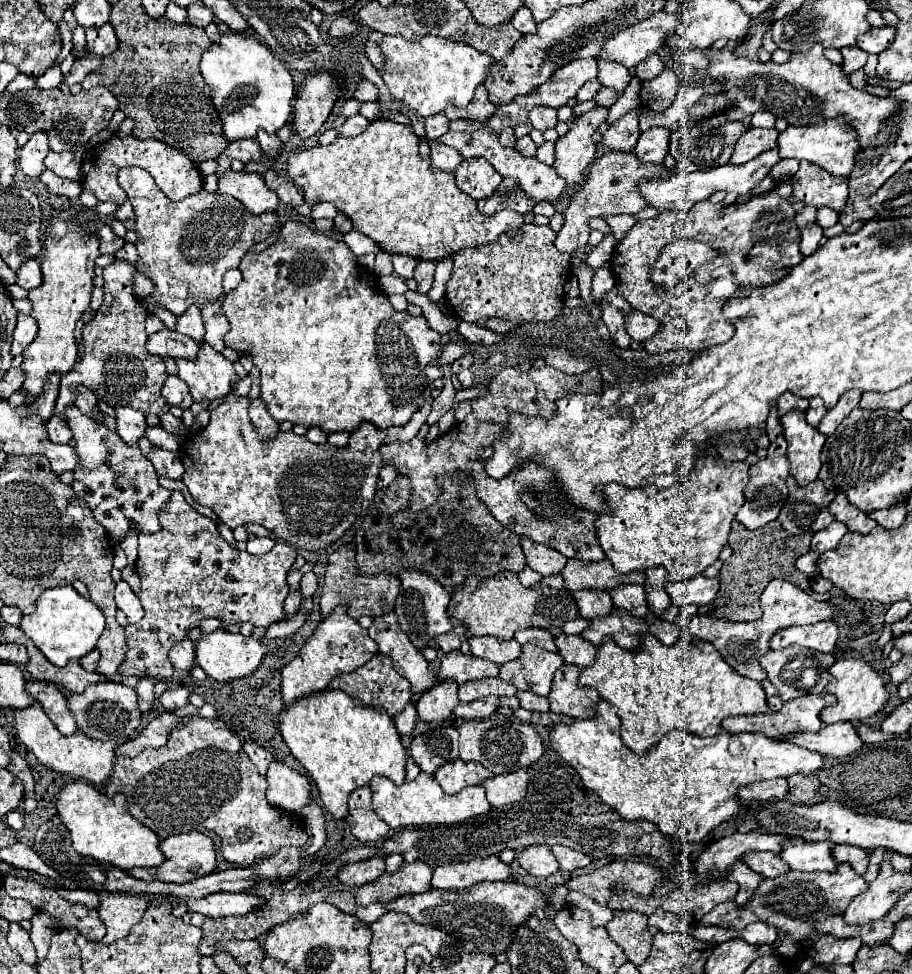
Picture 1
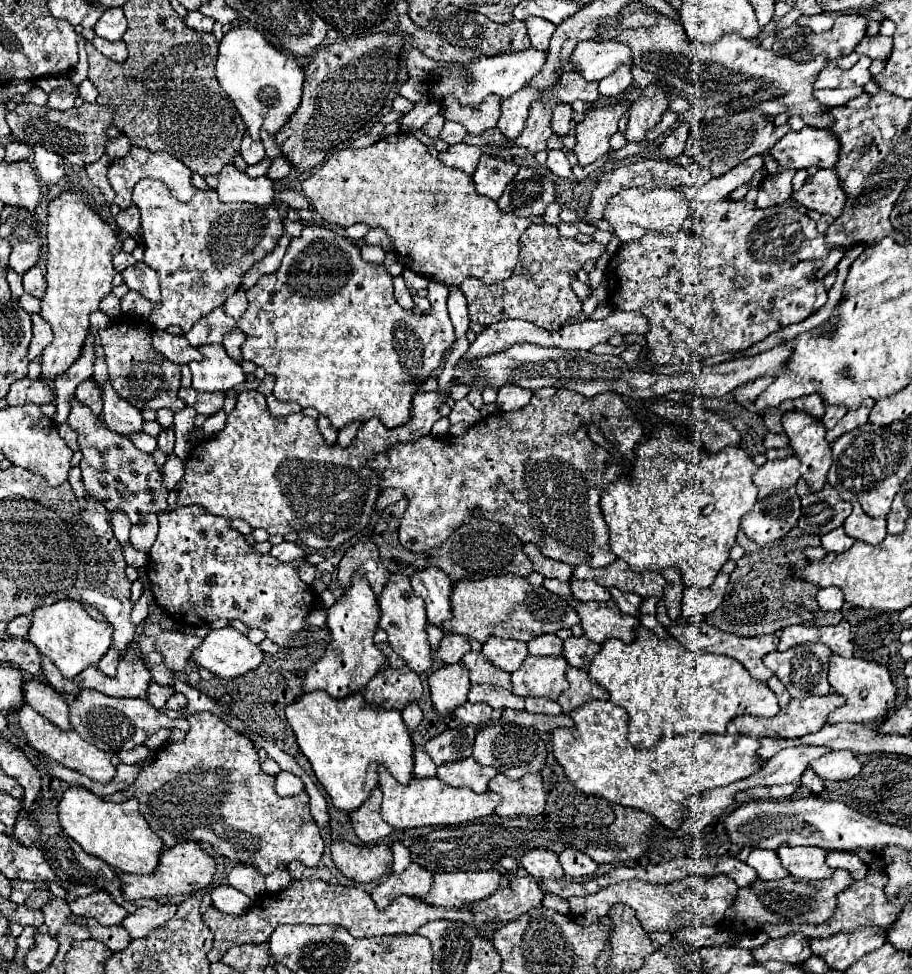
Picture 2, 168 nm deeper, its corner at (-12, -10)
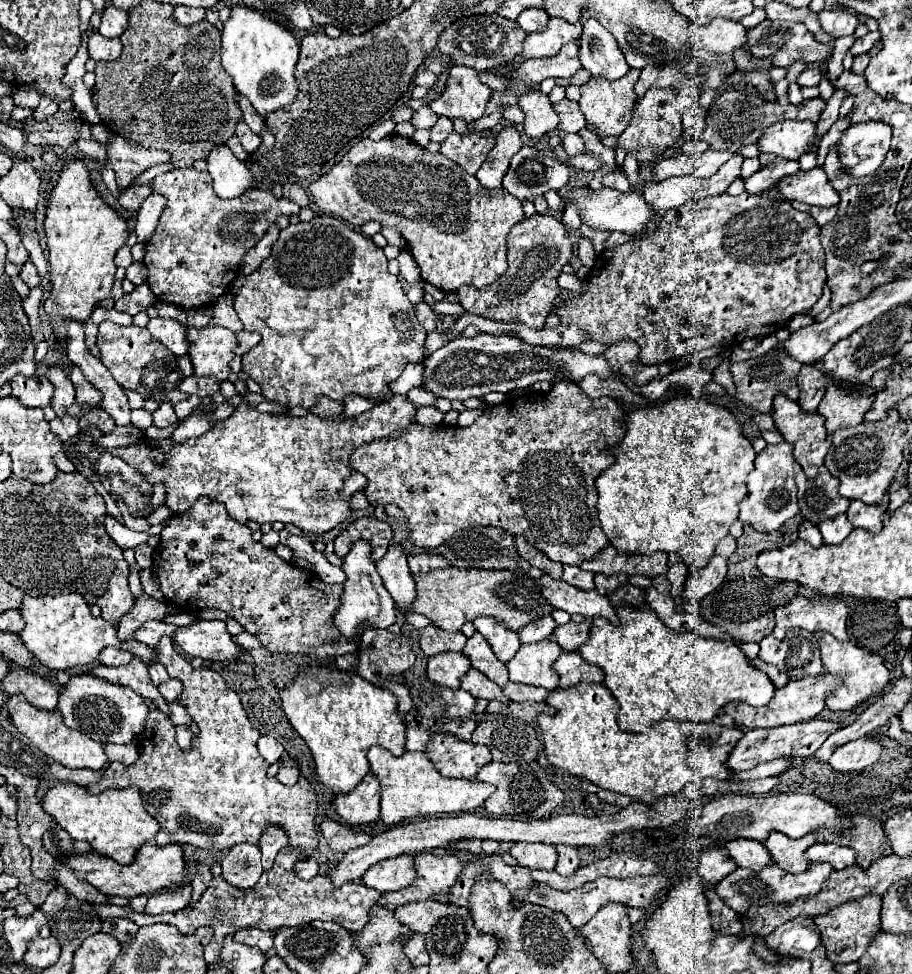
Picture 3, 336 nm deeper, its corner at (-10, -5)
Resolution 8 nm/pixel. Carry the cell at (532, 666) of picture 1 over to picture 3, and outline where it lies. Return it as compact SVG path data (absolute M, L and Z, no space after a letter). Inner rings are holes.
M554 640L522 644L514 658L506 662L510 680L554 690L558 686L558 676L552 664L560 656L560 650L562 648Z

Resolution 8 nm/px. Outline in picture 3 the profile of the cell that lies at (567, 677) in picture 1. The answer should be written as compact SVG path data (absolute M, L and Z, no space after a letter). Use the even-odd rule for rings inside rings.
M562 652L554 662L554 670L560 674L560 686L570 688L578 682L602 682L604 676L598 666L582 660L578 652Z

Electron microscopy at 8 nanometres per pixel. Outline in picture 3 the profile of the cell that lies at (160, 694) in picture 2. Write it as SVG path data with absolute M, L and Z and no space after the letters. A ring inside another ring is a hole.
M152 662L152 664L148 666L148 670L150 670L150 678L152 678L152 682L154 682L156 686L170 678L170 676L168 676L168 672L166 672L166 668L164 668L160 662Z

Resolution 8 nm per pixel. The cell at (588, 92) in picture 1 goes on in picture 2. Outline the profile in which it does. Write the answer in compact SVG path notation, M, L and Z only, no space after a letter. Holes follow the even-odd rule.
M626 65L618 67L618 71L612 73L610 77L604 77L602 81L598 81L600 95L620 95L630 85L632 85L632 73L630 73L630 67Z

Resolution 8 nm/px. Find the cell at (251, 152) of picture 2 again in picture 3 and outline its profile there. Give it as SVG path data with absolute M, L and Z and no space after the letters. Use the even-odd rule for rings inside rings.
M240 120L240 122L236 124L236 136L240 138L240 144L242 144L242 148L244 148L248 154L252 154L252 152L262 144L262 138L260 138L258 134L254 134L254 132L244 124L244 120Z

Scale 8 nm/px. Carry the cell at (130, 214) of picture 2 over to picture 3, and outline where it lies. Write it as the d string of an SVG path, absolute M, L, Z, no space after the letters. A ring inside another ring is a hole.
M132 184L132 186L128 186L126 190L122 190L120 192L120 204L126 208L126 210L130 210L130 212L136 212L138 208L140 208L140 204L152 194L152 190L150 190L152 186L150 184Z

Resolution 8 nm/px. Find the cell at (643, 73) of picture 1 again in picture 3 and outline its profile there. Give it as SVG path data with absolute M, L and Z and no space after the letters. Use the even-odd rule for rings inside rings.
M632 68L626 76L618 78L618 80L606 80L602 76L592 76L584 86L582 86L582 98L580 98L580 106L582 112L586 116L588 124L596 126L596 132L602 136L620 136L620 132L624 132L624 128L628 126L630 118L632 118L632 110L636 106L636 92L634 92L634 84L638 82L640 70Z

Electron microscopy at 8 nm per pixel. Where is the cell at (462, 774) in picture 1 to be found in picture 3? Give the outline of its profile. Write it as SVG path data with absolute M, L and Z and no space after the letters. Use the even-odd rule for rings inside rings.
M444 732L432 734L426 750L426 756L434 768L448 778L474 780L476 772L492 760L486 746L478 746Z

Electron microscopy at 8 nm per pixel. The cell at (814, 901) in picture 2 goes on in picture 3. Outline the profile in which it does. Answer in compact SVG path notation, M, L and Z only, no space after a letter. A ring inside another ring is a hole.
M812 862L808 866L806 872L802 874L790 874L784 872L778 864L768 864L762 870L748 870L748 868L736 868L732 874L728 874L724 880L720 880L720 884L716 886L716 894L736 912L736 914L744 914L750 906L760 906L760 904L780 904L780 902L792 902L798 900L802 896L814 896L824 878L828 878L828 874L832 872L830 864L822 864L822 862Z

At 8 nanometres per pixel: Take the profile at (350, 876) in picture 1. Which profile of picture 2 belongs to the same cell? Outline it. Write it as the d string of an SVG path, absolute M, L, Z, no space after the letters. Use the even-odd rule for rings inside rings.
M348 841L332 843L332 861L338 871L356 883L374 883L392 873L392 851L388 845L358 847Z

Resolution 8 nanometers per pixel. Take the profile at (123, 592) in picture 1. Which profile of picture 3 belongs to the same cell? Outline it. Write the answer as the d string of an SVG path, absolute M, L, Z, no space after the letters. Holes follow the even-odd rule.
M150 620L150 622L144 622L144 624L134 632L134 638L140 640L140 642L144 642L146 646L154 648L162 636L172 636L174 630L176 630L174 624Z

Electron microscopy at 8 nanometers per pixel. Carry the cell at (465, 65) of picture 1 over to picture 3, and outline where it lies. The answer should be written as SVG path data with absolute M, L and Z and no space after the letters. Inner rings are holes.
M550 18L548 20L548 28L542 32L532 32L528 34L528 40L524 42L524 52L522 56L516 58L516 62L510 62L506 66L500 68L500 78L506 78L506 72L510 72L512 68L518 68L518 64L522 64L526 58L546 58L546 56L556 56L558 50L570 42L570 40L578 40L582 34L582 24L570 24L564 18Z

